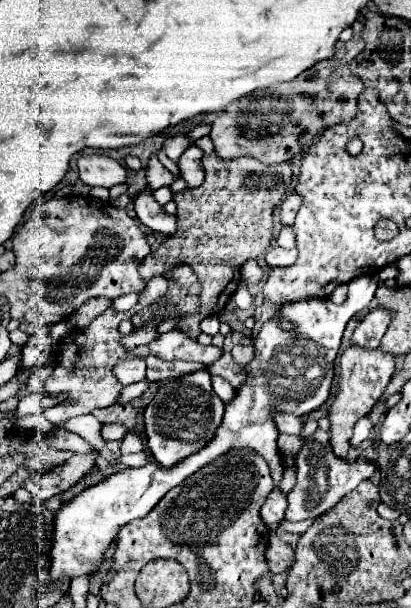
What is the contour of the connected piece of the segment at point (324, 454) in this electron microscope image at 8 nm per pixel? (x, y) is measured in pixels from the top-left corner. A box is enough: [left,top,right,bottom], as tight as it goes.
[286,429,378,521]

